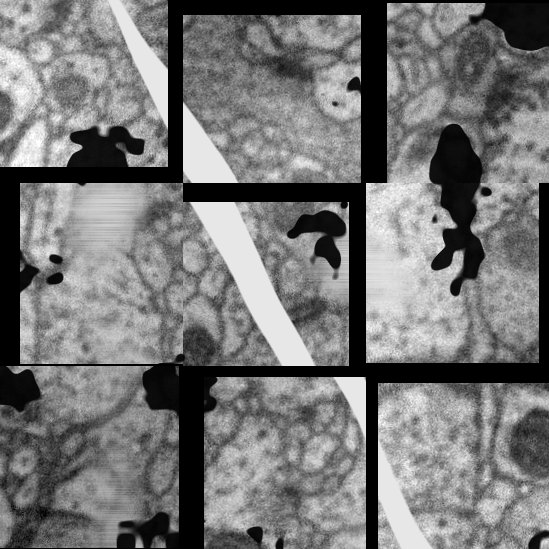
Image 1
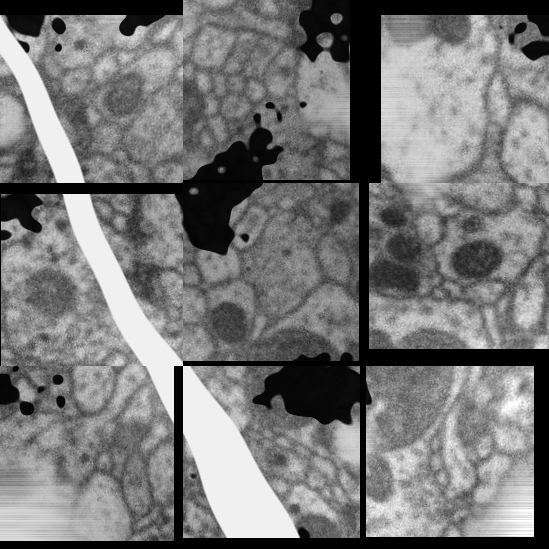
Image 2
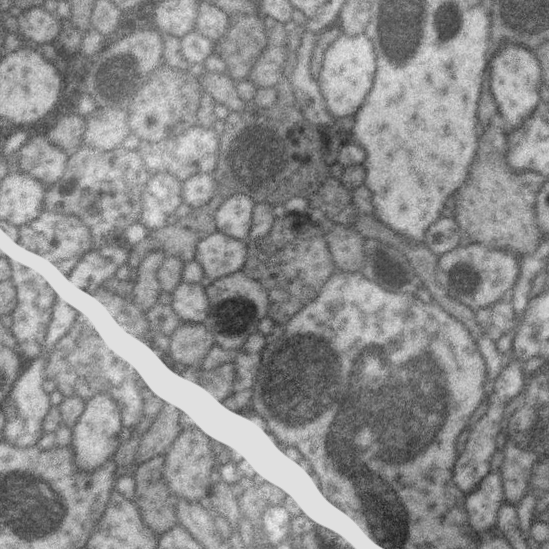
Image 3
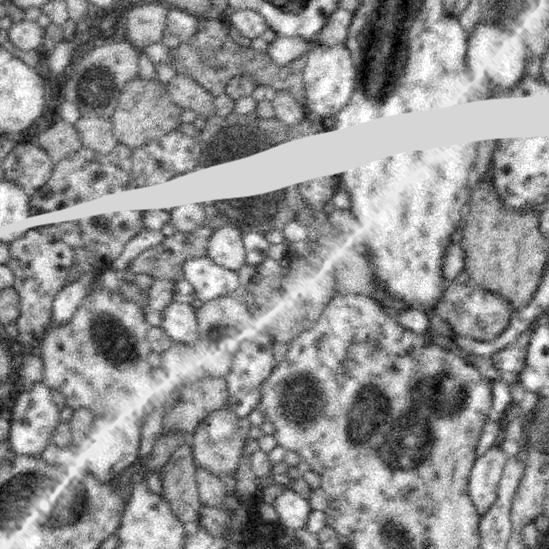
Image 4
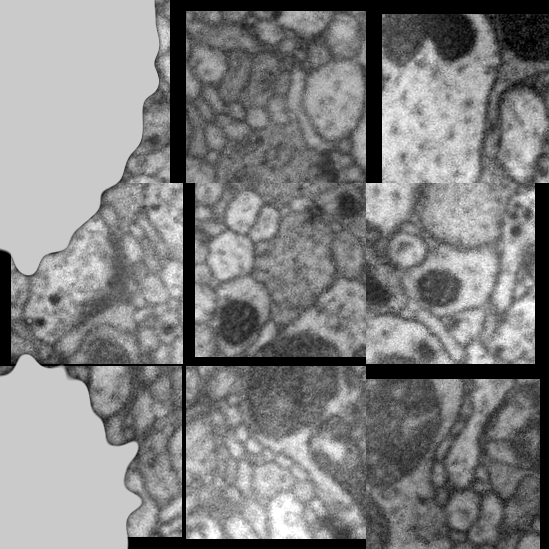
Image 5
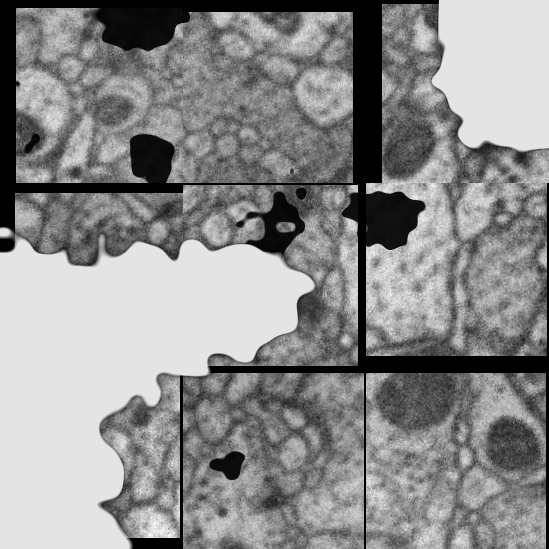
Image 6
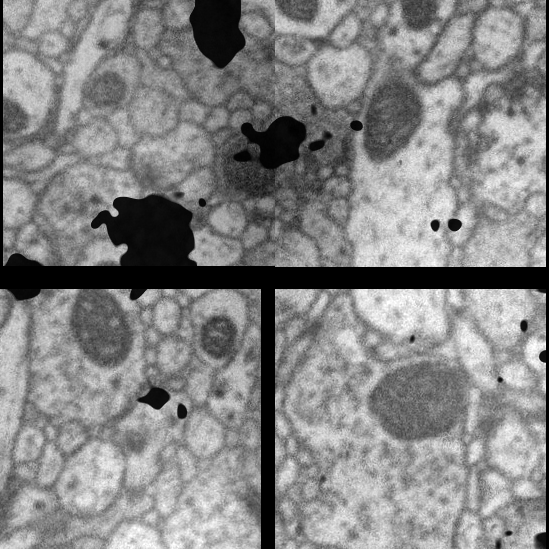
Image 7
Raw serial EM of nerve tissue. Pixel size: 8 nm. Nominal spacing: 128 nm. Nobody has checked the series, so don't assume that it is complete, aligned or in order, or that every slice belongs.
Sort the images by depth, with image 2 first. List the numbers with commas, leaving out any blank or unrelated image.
2, 5, 3, 4, 7, 6, 1

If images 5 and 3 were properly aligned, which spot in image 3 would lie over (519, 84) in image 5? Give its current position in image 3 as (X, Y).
(514, 57)

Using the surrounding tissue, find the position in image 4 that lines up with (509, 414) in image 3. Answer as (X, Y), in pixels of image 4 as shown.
(515, 429)

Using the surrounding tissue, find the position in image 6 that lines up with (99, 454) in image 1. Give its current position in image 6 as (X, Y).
(115, 435)

